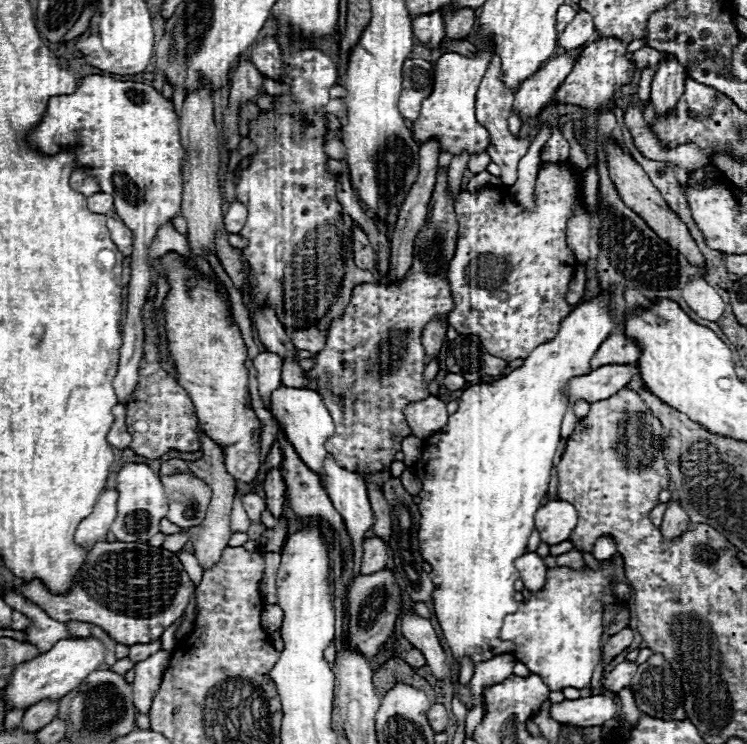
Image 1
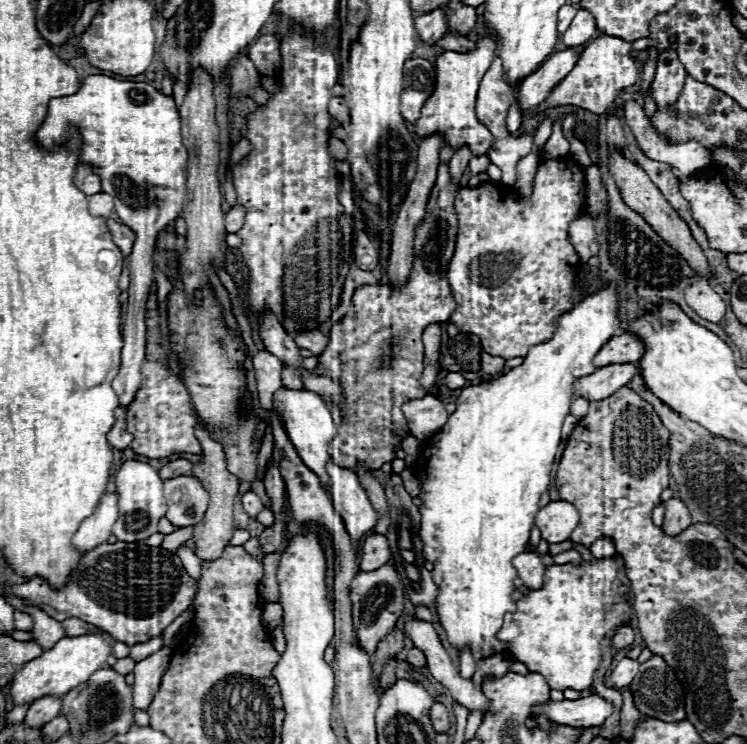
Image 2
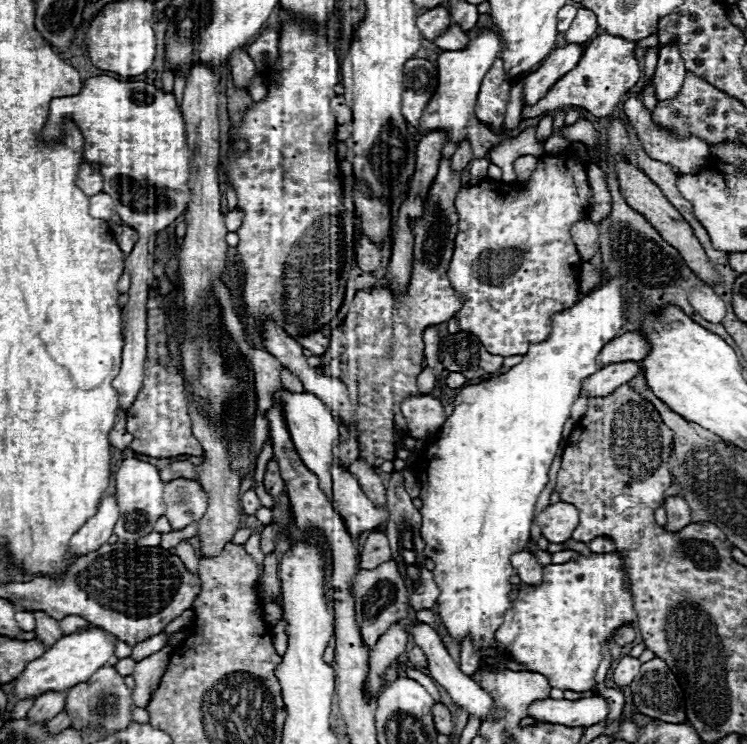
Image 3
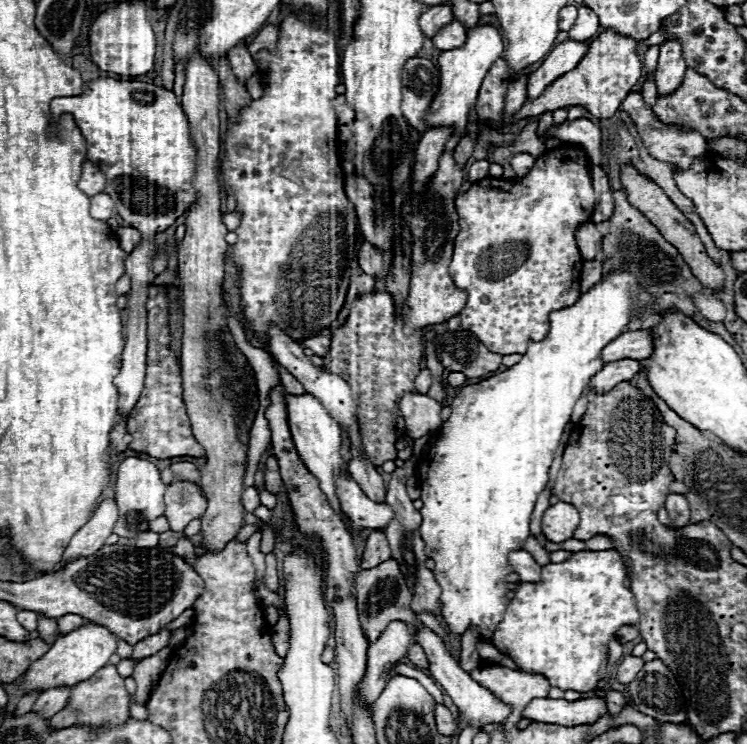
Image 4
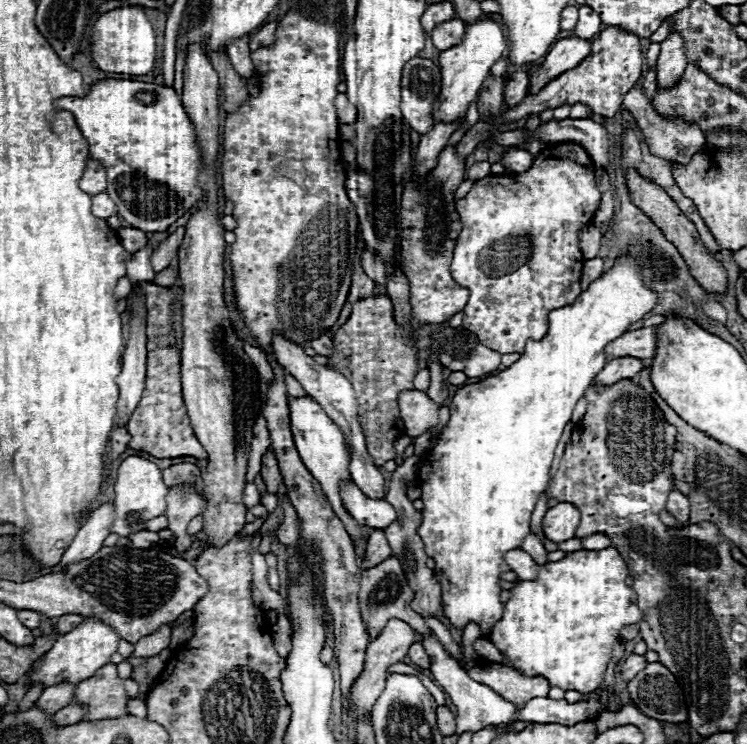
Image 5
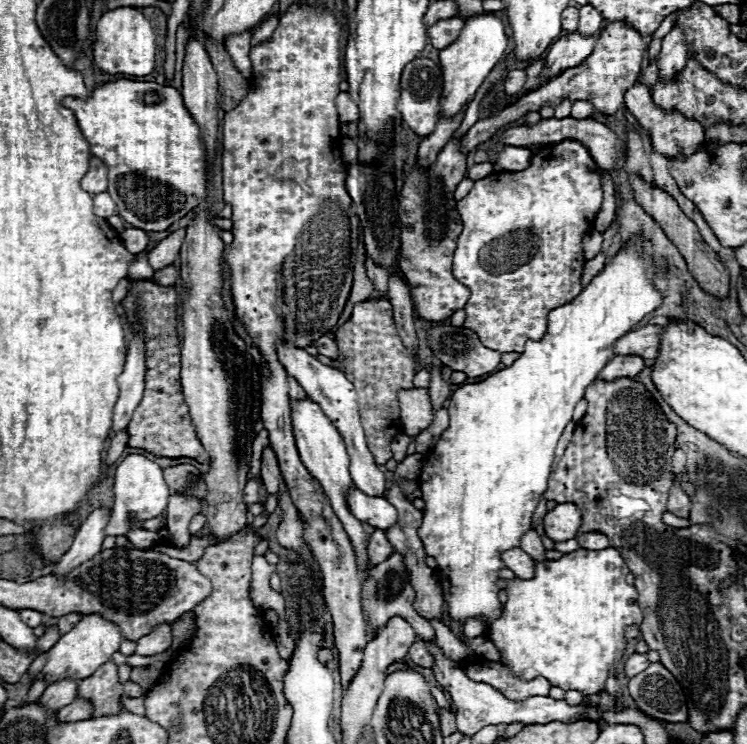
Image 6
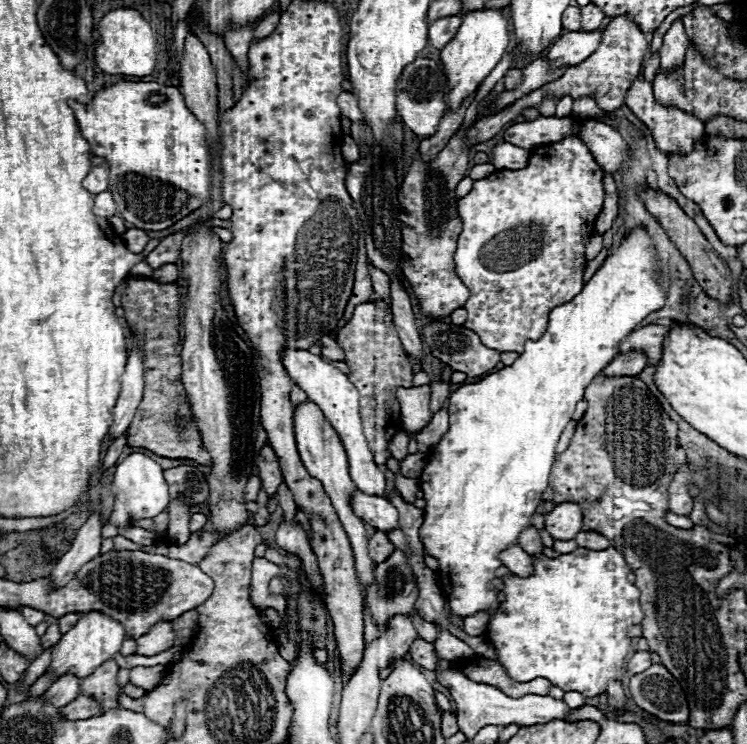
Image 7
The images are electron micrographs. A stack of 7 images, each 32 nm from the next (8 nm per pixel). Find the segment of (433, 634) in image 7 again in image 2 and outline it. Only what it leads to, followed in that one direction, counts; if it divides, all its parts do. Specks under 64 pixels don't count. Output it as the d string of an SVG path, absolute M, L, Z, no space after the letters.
M384 564L372 572L358 572L350 588L350 598L360 646L372 654L376 650L376 644L392 630L392 626L406 616L406 592L394 564Z

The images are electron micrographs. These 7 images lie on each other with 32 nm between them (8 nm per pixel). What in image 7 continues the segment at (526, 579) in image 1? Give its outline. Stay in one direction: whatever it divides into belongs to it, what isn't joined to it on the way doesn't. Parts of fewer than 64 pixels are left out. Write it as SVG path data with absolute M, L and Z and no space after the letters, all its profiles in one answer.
M512 544L512 546L508 546L506 550L502 550L502 552L498 554L498 560L500 560L510 572L514 572L514 574L518 574L518 576L530 576L530 570L532 570L532 566L530 566L530 554L524 552L518 544Z

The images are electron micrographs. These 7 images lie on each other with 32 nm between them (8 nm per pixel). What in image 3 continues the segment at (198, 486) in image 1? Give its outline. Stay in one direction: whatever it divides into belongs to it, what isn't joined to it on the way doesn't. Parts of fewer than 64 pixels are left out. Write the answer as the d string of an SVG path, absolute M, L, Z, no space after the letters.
M174 480L166 484L164 490L166 500L166 518L170 520L172 530L182 530L194 520L200 520L206 512L208 498L202 486L194 480Z

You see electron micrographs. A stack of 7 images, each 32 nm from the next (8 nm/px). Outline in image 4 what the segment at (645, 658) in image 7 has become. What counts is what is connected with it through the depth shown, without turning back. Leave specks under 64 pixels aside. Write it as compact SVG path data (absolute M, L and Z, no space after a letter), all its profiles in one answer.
M626 656L622 660L622 664L618 666L618 672L616 672L616 678L622 682L622 684L628 684L636 678L636 674L642 670L644 666L644 660L638 658L638 656Z

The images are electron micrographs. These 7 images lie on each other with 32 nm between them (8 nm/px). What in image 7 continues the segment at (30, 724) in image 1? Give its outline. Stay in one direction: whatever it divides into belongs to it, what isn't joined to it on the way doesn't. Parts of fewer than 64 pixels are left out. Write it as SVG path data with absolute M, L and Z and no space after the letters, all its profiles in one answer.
M64 674L60 676L48 690L46 690L46 700L58 708L66 706L66 702L72 702L80 694L80 684L82 678L74 674Z

